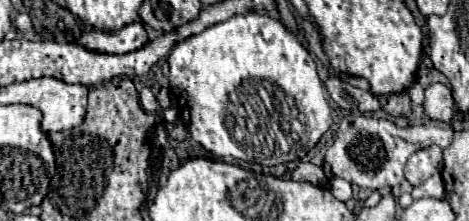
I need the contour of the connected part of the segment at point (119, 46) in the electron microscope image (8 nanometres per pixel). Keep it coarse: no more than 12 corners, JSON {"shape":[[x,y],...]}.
{"shape":[[142,23],[116,33],[82,33],[78,43],[100,53],[130,53],[148,43]]}

